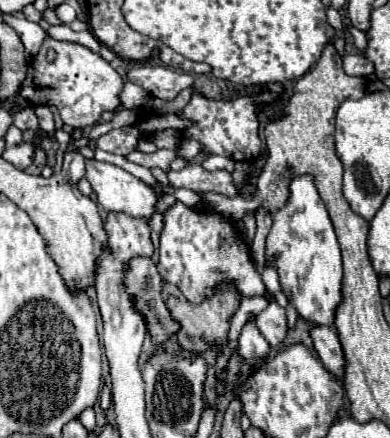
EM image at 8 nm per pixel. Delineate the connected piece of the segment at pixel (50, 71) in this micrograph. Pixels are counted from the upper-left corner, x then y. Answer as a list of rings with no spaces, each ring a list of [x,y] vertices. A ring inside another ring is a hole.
[[[46,37],[40,53],[28,65],[20,95],[34,105],[54,103],[66,125],[84,129],[88,125],[98,123],[104,111],[116,111],[120,107],[122,87],[124,87],[124,79],[98,53],[78,43],[64,43],[64,41]],[[50,49],[56,53],[54,63],[48,63],[46,59]]]

